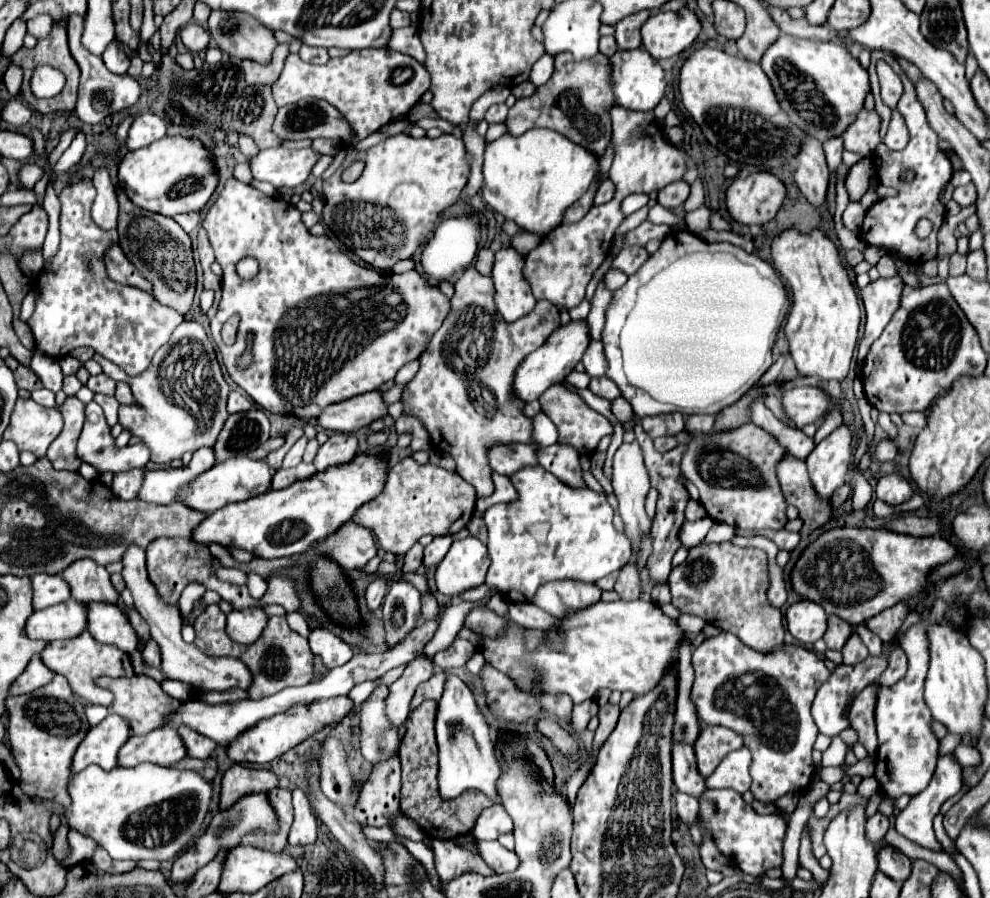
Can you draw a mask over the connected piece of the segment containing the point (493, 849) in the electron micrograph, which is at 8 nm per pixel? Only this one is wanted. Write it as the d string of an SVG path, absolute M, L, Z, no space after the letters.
M471 834L467 836L461 836L455 840L457 844L465 844L465 842L473 842L477 846L477 850L481 852L481 858L493 868L497 870L499 874L501 872L513 872L517 870L519 866L519 856L507 848L503 848L497 840L491 840L491 842L481 842L477 838L473 838Z

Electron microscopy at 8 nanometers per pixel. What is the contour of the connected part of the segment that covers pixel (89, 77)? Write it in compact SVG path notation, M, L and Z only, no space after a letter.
M73 14L69 18L69 30L67 30L67 34L69 34L69 48L71 48L71 54L73 54L75 62L81 68L81 84L79 84L79 98L77 98L75 114L85 124L97 124L105 116L137 104L139 96L141 96L141 86L131 76L119 76L119 74L109 72L99 56L89 54L81 46L81 30L83 30L83 18L79 14Z

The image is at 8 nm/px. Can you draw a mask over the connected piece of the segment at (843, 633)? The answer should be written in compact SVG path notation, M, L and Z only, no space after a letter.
M829 616L829 626L827 626L827 632L823 636L827 648L831 650L841 650L849 638L849 634L853 632L851 624L837 618L837 616Z

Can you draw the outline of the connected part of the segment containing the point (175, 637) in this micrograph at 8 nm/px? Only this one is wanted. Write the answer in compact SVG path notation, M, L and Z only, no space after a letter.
M129 544L123 558L121 558L121 564L123 564L121 576L133 594L135 606L137 606L139 614L145 618L145 622L151 626L151 638L161 648L161 656L163 656L161 670L167 678L181 680L185 684L191 684L195 688L205 688L205 690L219 690L219 692L231 690L231 688L249 690L249 686L253 684L253 674L239 658L213 658L213 656L207 656L205 652L201 652L195 644L183 642L183 638L181 638L183 620L181 620L179 608L165 606L165 602L161 602L161 598L157 598L157 588L149 582L149 576L147 576L143 548Z

